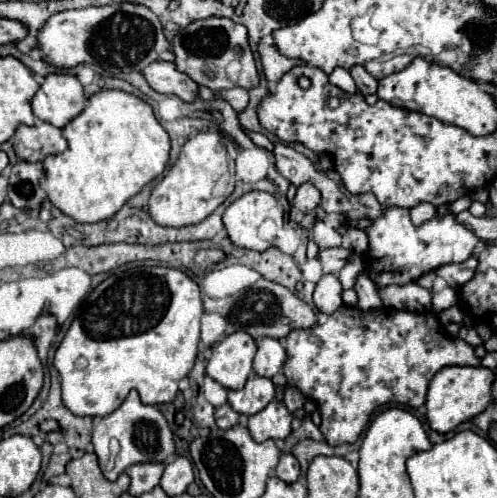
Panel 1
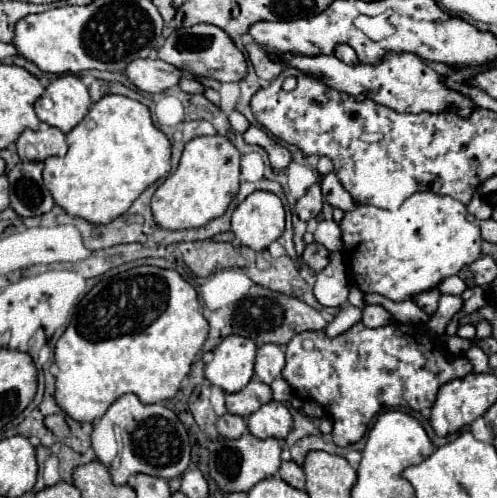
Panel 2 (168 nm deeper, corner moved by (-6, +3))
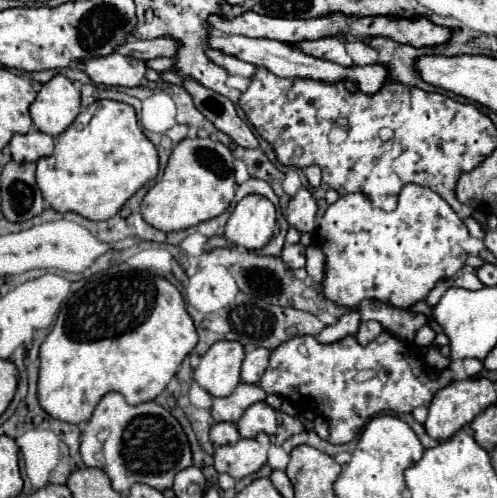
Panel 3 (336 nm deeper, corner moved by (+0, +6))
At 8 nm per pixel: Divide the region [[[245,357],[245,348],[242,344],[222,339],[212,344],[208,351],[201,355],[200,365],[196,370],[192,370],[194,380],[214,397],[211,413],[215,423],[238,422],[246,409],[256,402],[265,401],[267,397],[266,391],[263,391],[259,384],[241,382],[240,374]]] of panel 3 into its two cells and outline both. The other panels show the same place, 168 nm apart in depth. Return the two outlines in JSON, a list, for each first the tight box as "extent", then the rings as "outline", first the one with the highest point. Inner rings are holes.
[{"extent":[194,341,246,397],"outline":[[[235,341],[215,342],[201,355],[194,380],[213,397],[230,396],[241,381],[241,368],[246,357],[245,348]]]},{"extent":[212,382,266,423],"outline":[[[241,382],[230,396],[214,397],[212,417],[215,423],[238,422],[246,409],[256,402],[265,401],[266,391],[259,384]]]}]

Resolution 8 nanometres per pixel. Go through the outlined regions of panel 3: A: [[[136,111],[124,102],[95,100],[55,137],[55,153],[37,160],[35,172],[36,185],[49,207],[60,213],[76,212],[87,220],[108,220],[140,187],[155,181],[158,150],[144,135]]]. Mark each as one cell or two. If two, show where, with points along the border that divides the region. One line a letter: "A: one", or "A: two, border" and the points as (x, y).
A: one

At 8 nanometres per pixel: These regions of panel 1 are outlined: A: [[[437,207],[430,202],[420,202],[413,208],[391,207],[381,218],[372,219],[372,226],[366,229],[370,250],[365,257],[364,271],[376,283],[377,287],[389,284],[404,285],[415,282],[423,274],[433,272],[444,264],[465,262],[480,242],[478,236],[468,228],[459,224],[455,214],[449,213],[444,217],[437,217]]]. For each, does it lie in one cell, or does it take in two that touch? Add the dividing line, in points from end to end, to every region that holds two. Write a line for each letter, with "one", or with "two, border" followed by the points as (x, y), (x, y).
A: two, border (409, 209), (409, 219), (416, 226), (434, 216), (436, 217)

